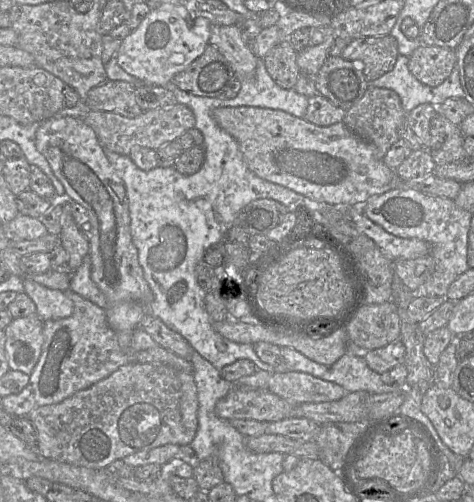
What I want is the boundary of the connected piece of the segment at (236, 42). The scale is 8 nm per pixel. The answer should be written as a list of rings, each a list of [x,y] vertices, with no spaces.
[[[211,25],[209,43],[227,59],[240,81],[255,71],[258,57],[242,37],[236,25]]]

